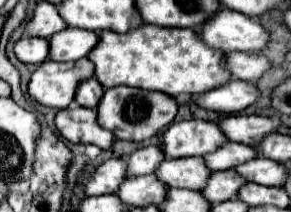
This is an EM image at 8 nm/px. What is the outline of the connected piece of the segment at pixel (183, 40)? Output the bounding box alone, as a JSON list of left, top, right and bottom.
[88,25,230,97]

